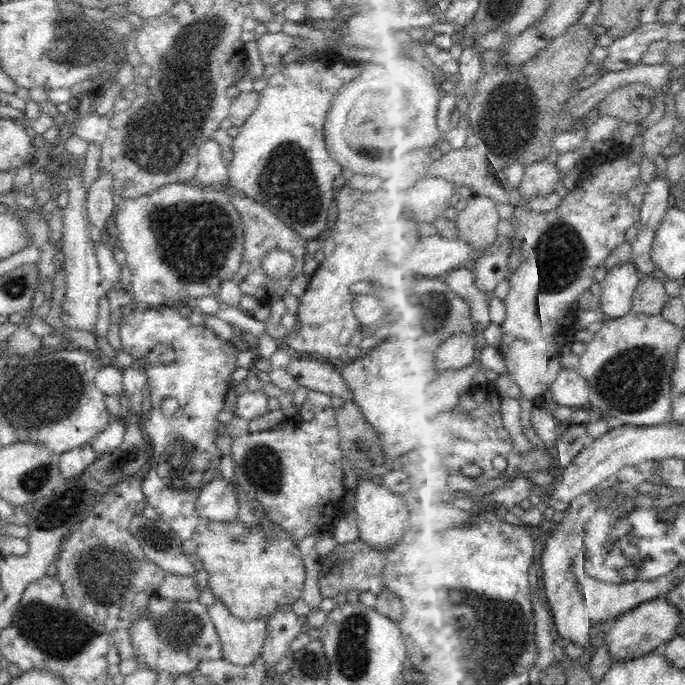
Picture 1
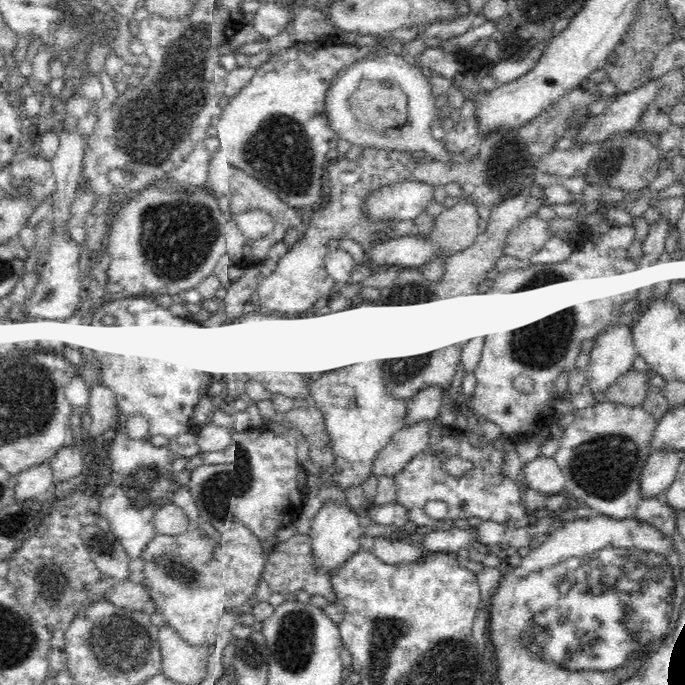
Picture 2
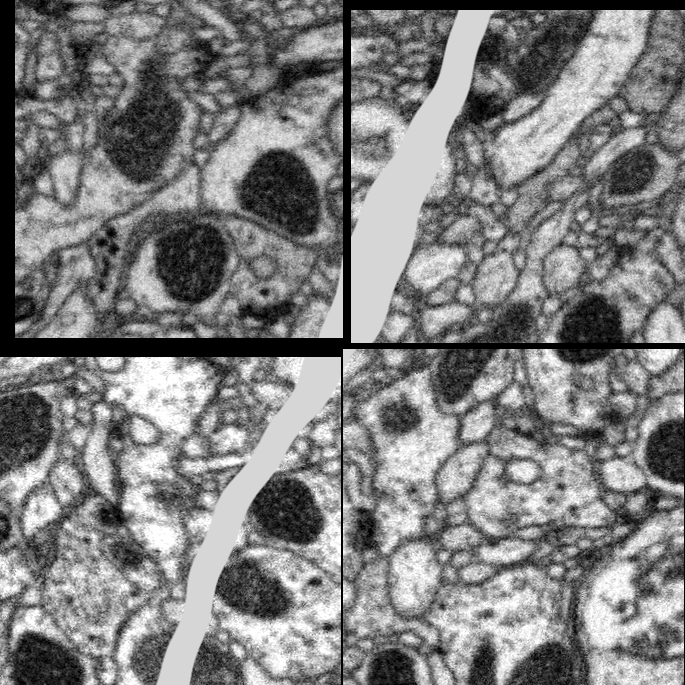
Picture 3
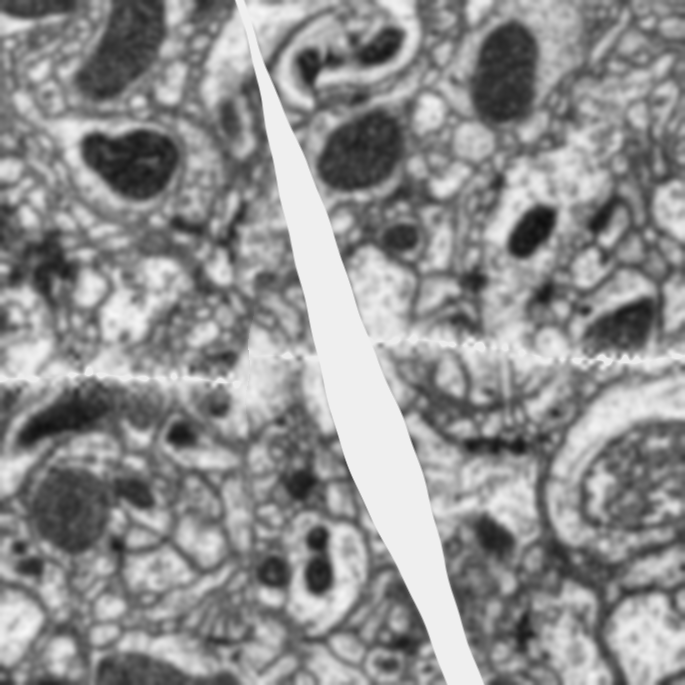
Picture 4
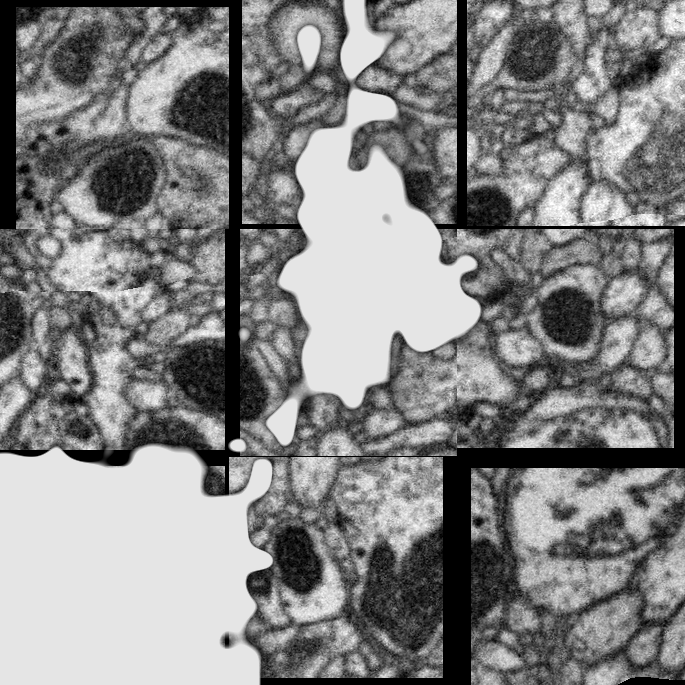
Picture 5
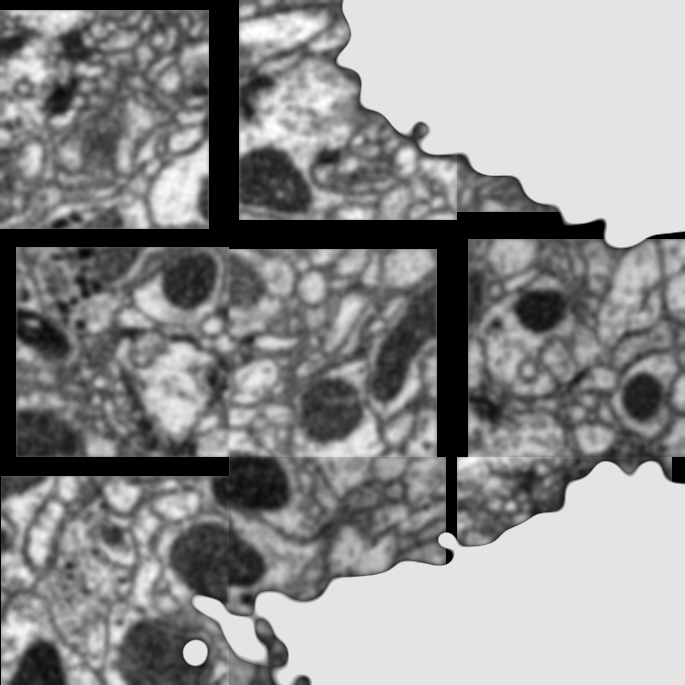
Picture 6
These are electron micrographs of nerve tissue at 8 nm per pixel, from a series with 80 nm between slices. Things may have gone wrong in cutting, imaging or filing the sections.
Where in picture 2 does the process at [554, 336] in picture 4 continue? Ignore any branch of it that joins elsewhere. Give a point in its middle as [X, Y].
[543, 474]

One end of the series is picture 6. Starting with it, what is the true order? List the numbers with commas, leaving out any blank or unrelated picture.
6, 5, 3, 2, 1, 4

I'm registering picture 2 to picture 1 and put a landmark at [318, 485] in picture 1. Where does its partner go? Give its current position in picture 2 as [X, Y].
[280, 484]

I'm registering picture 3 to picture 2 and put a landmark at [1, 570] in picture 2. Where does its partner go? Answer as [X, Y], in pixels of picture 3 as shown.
[38, 599]

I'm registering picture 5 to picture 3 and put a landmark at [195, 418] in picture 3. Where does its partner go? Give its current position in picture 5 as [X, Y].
[155, 297]

